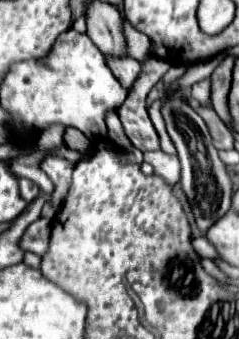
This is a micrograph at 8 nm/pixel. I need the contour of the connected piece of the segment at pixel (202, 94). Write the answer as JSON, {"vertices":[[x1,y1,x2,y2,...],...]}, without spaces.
{"vertices":[[205,78,197,84,191,86,191,98,199,104,199,106,209,106,211,104,211,78]]}

